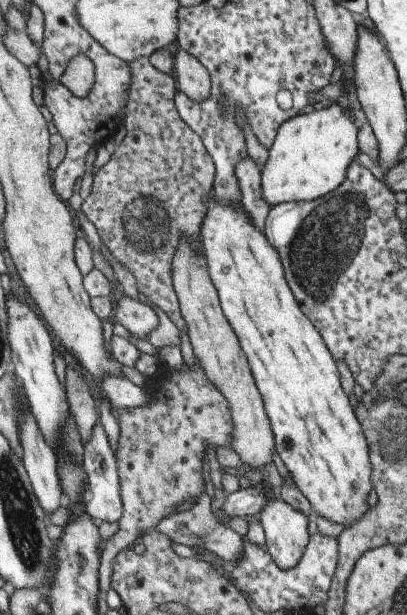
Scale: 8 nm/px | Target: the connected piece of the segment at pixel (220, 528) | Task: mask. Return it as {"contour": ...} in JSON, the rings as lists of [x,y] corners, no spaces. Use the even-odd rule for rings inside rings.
{"contour":[[[207,485],[206,490],[201,492],[197,504],[192,505],[192,507],[186,511],[165,516],[152,530],[169,536],[169,538],[173,540],[173,543],[185,544],[185,546],[190,546],[191,548],[200,546],[211,551],[214,555],[223,558],[225,562],[227,562],[227,560],[229,560],[229,562],[239,562],[239,558],[241,558],[241,554],[243,554],[243,544],[245,544],[245,540],[243,540],[243,537],[239,536],[237,532],[233,532],[231,528],[218,521],[216,513],[211,510],[211,500],[211,492]]]}

